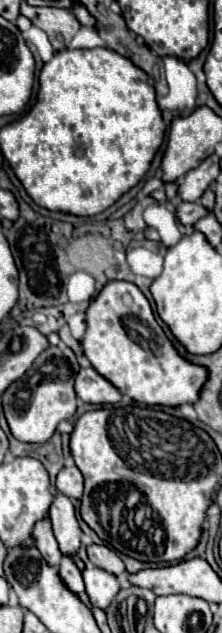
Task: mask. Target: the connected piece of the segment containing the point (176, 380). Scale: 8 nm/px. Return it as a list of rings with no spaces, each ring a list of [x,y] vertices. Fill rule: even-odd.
[[[109,281],[85,311],[85,337],[81,347],[93,369],[121,391],[122,399],[114,407],[134,402],[143,406],[177,407],[197,401],[205,369],[185,361],[173,349],[163,329],[155,321],[149,301],[135,283]]]

